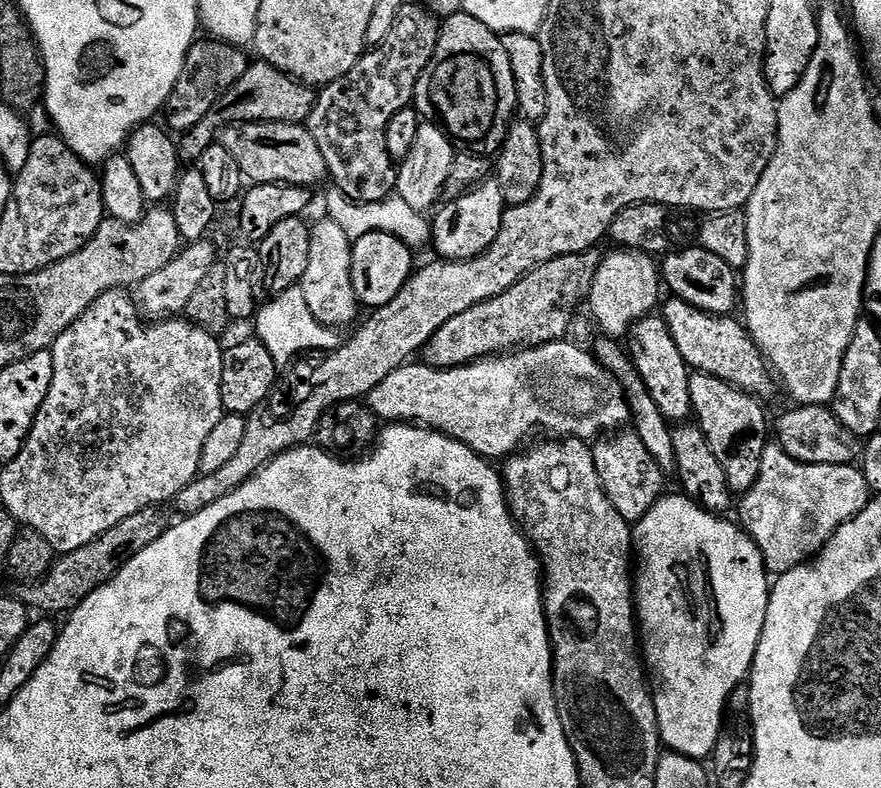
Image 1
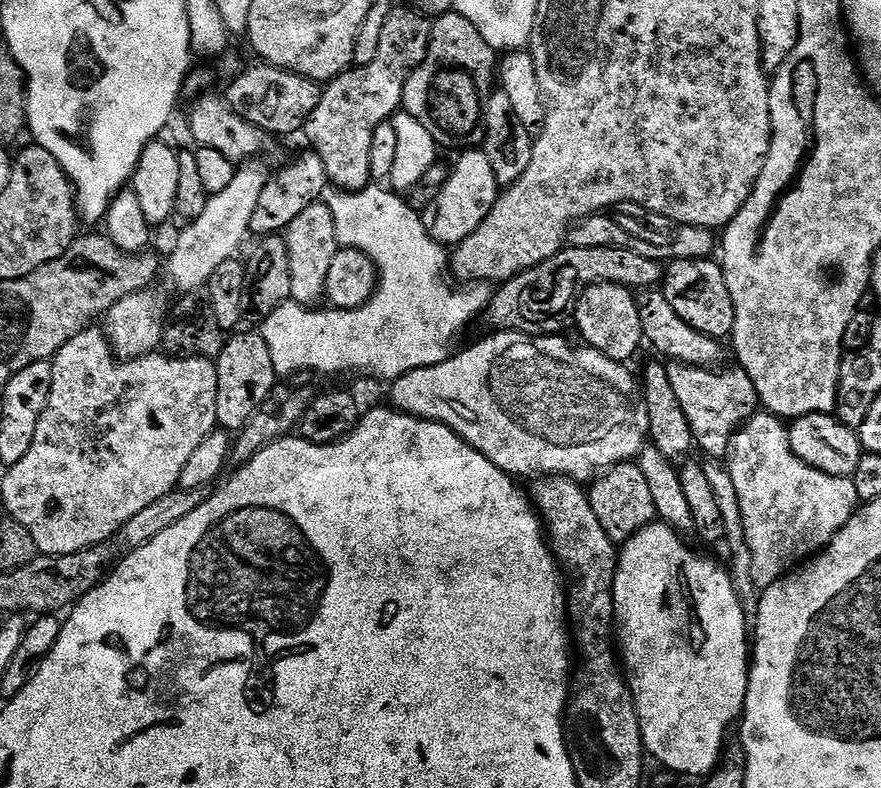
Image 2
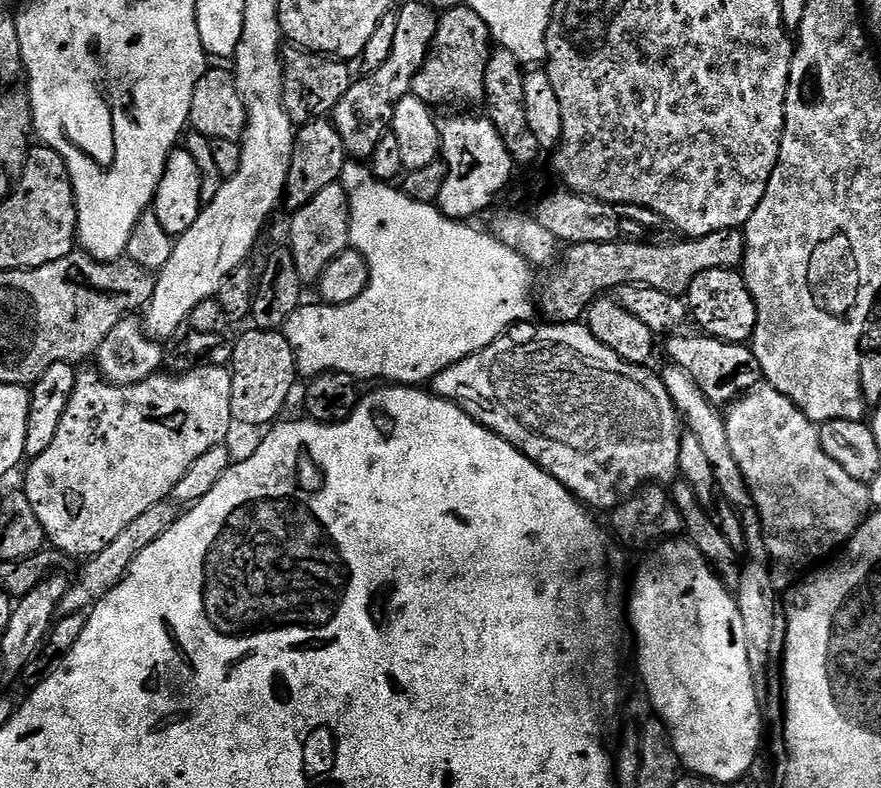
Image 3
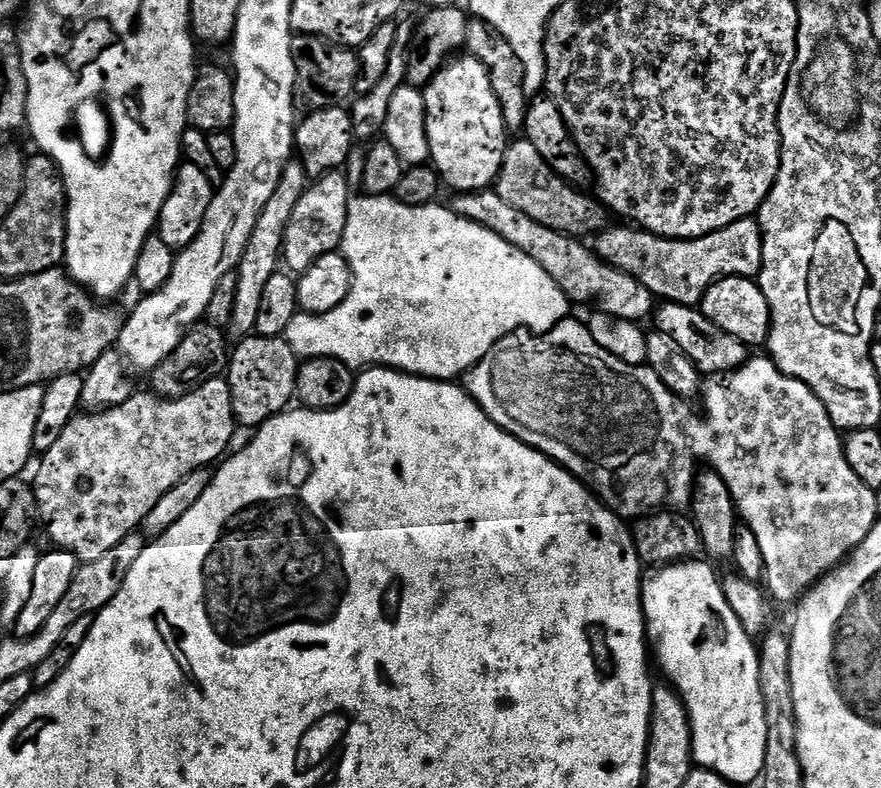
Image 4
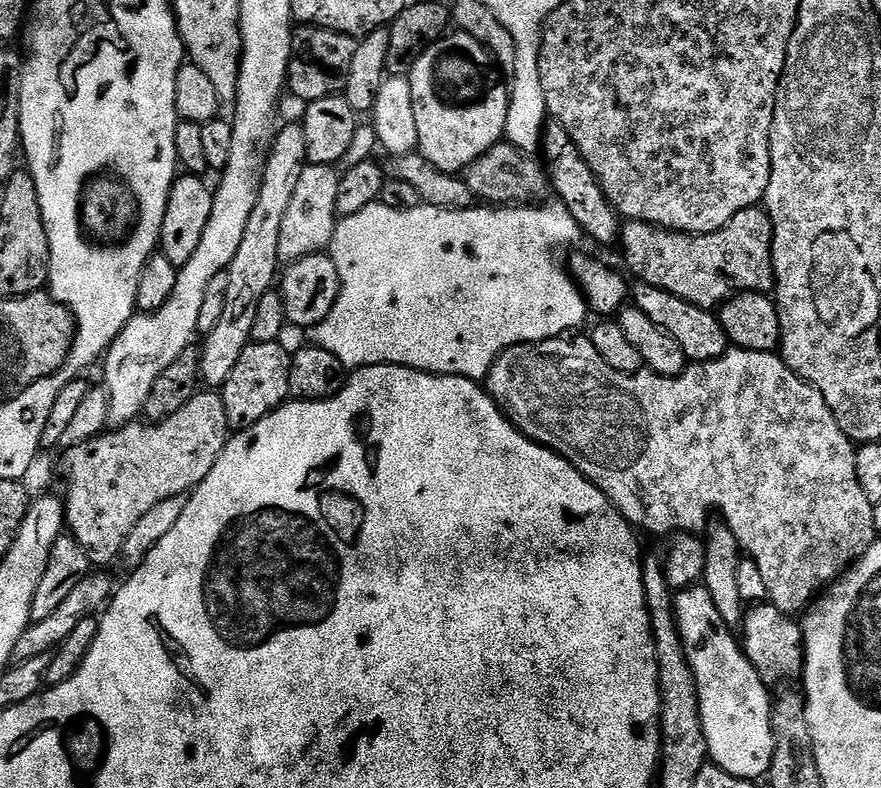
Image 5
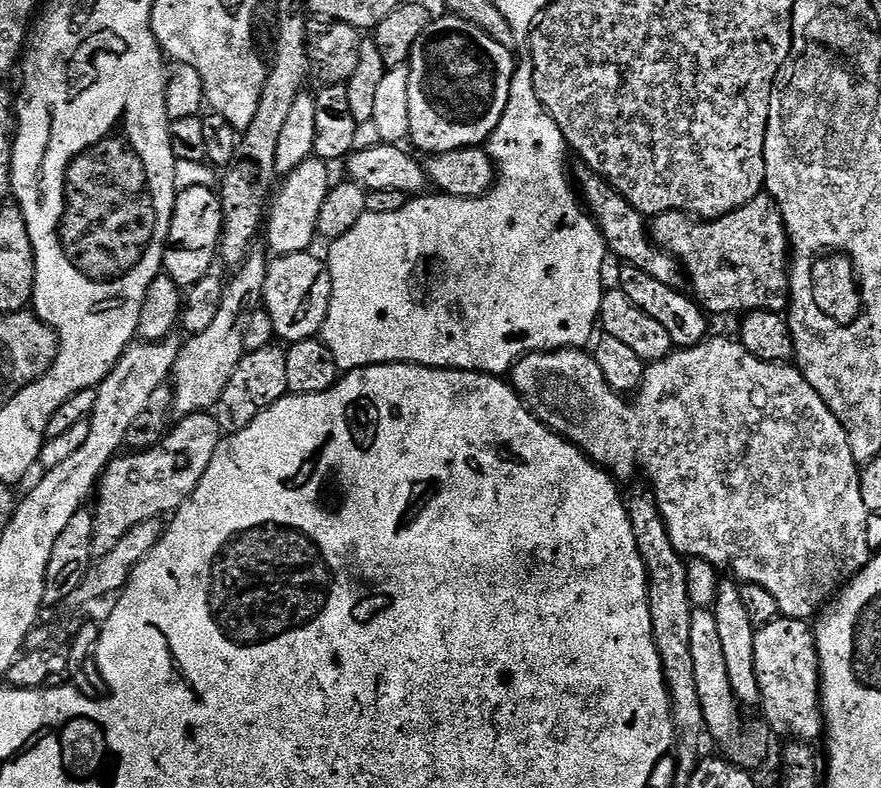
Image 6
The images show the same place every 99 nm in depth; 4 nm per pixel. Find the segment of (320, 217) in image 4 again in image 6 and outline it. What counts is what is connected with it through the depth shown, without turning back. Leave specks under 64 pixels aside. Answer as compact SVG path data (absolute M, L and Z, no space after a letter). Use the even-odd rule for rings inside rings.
M315 158L307 160L287 173L285 180L288 181L279 185L266 217L267 251L273 257L307 252L313 247L311 244L318 240L318 213L322 211L322 202L326 202L330 187L328 172L324 168L327 168L325 161Z

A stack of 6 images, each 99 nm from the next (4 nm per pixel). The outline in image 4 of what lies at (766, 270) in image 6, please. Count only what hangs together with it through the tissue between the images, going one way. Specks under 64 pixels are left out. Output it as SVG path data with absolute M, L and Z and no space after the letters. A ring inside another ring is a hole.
M759 219L739 220L693 240L670 240L667 236L654 236L641 228L622 226L610 226L595 237L596 255L642 282L642 286L649 288L653 297L661 301L696 306L715 280L724 276L756 278L760 275L764 259Z

